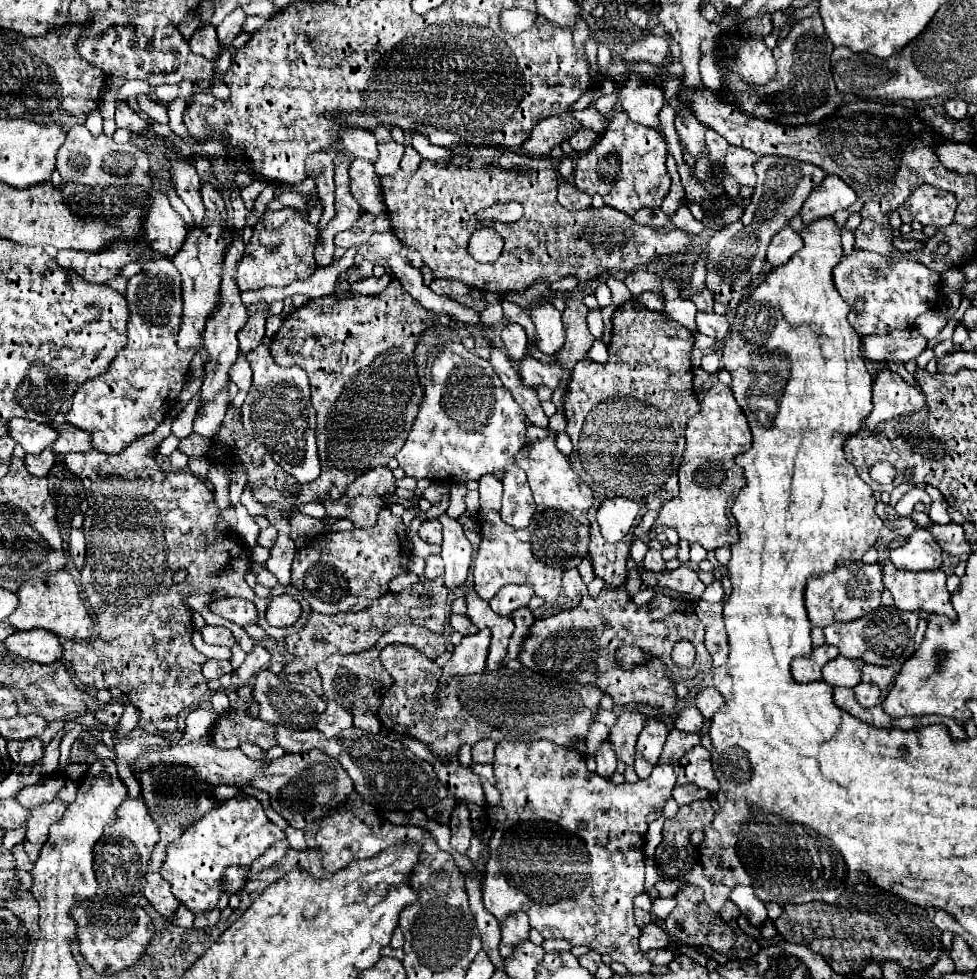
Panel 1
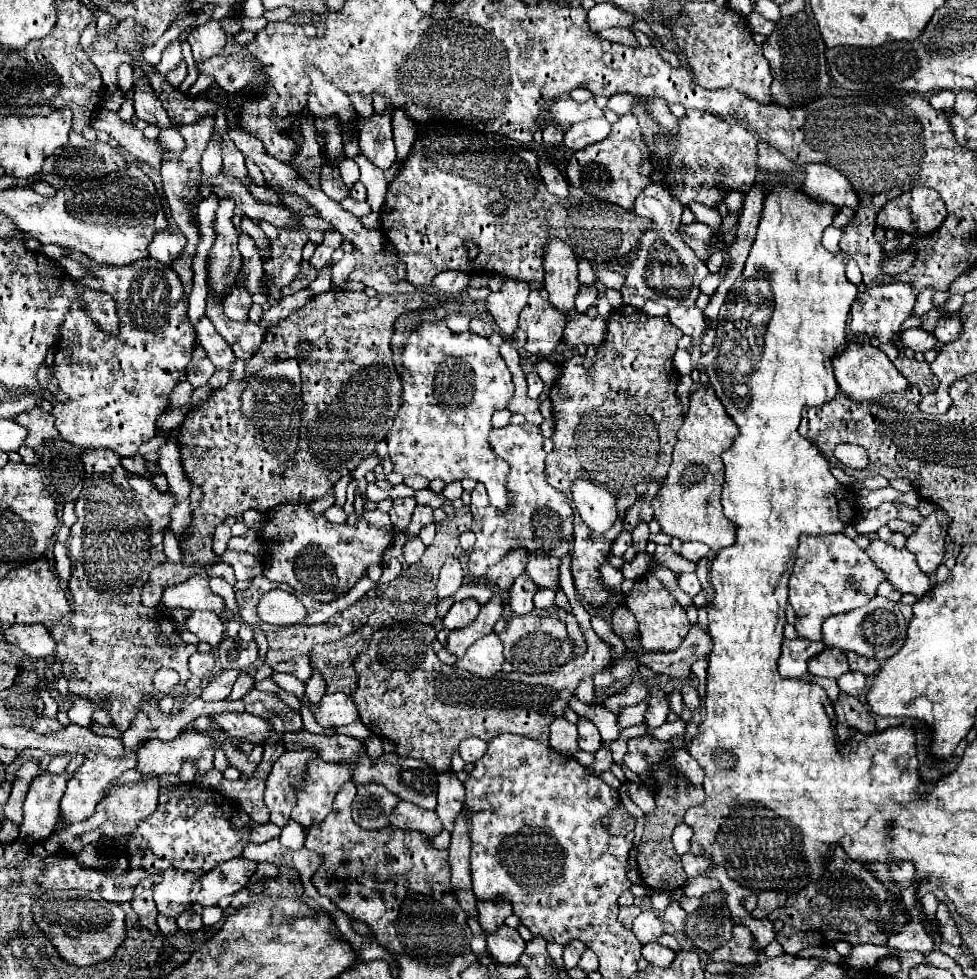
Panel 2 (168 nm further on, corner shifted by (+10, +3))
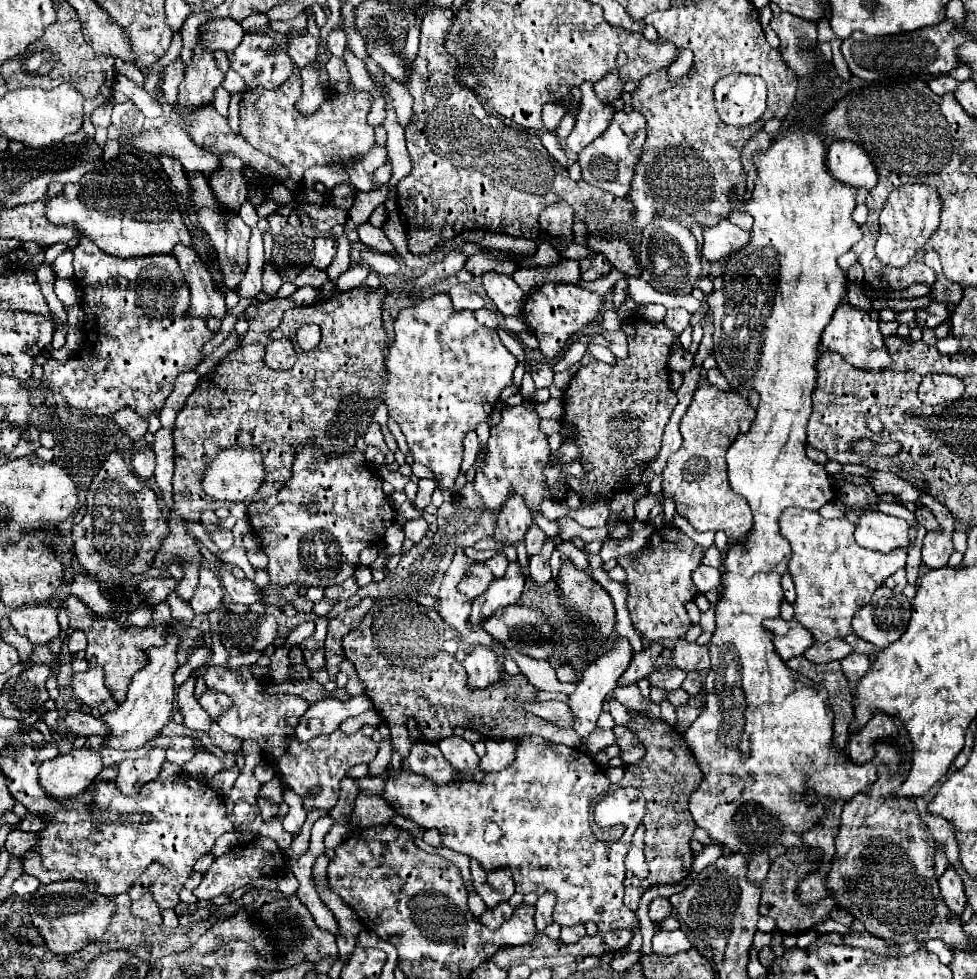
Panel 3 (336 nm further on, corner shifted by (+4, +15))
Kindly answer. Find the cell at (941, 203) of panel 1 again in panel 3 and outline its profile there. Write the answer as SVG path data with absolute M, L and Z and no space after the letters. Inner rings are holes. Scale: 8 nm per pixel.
M904 184L898 186L890 196L880 214L880 236L876 242L876 256L890 266L906 266L908 260L926 244L926 240L936 232L940 220L942 200L932 186Z

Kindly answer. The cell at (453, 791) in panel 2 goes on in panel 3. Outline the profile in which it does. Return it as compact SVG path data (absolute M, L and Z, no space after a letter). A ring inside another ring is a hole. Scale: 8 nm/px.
M448 736L438 742L438 748L446 756L446 760L458 768L460 772L474 774L478 770L478 754L474 752L474 746L466 742L462 736Z

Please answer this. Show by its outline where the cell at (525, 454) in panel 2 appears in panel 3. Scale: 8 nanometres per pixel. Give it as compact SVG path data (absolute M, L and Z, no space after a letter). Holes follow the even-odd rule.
M524 400L520 406L506 406L502 410L502 422L490 428L490 438L486 444L486 466L476 472L474 488L480 494L484 506L490 508L494 514L506 502L506 496L510 496L510 492L522 494L530 510L538 510L544 498L550 500L550 492L546 492L546 482L542 474L550 456L550 448L546 434L538 428L540 416L532 406L534 404L530 400Z

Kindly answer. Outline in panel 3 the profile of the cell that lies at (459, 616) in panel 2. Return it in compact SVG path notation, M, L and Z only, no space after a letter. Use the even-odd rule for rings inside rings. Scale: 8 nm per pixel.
M474 562L468 566L464 578L458 584L458 590L462 594L466 594L470 600L474 600L476 596L480 596L490 586L492 580L494 580L494 574L490 572L490 568L486 564Z

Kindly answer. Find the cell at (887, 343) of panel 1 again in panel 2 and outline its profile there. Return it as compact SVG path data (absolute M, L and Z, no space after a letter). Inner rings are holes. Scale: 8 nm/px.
M908 328L908 330L900 332L898 344L902 348L910 348L914 352L926 352L926 350L936 348L938 340L936 340L936 336L932 332L926 332L922 328Z

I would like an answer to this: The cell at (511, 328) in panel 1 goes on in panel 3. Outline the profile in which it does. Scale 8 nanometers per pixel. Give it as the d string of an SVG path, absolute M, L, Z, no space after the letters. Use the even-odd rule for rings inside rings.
M496 272L482 274L484 290L494 306L504 316L520 316L523 313L524 292L510 276L498 276Z

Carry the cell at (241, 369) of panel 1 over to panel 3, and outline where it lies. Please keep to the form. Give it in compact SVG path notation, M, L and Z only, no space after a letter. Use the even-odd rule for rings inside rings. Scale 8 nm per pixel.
M178 246L174 248L174 256L186 276L188 288L190 288L190 316L214 316L222 318L226 314L226 302L224 292L218 288L216 280L208 272L208 268L202 264L196 250Z

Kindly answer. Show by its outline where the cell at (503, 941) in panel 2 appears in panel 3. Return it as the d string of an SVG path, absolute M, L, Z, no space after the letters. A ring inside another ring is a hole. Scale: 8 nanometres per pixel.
M500 902L498 906L488 908L488 910L480 916L480 922L486 924L490 930L496 930L496 928L500 928L500 926L512 916L512 910L514 910L514 908L512 908L508 902Z

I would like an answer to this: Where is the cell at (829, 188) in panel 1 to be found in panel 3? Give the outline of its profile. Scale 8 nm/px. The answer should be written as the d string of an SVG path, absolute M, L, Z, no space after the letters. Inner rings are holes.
M834 140L828 146L828 168L834 178L856 188L872 190L878 184L878 172L868 152L852 140Z

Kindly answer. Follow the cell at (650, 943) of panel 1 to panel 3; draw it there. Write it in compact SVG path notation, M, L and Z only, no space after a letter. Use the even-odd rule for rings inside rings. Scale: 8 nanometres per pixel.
M656 898L656 900L650 902L650 918L654 922L658 922L658 920L670 916L670 914L672 914L672 904L670 904L668 898Z

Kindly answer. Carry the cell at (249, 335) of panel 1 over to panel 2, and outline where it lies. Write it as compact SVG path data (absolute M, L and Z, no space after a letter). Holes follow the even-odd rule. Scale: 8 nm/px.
M236 284L230 290L230 294L222 300L222 306L224 306L224 314L226 314L228 320L246 322L248 320L248 310L252 306L252 294Z

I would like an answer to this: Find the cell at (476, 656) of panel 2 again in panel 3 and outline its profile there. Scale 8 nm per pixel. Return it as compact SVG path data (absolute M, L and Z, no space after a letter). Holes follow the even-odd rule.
M472 648L470 656L462 662L468 674L468 688L486 688L500 680L498 676L498 660L490 648Z

